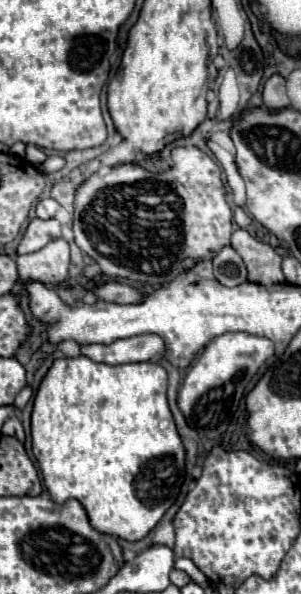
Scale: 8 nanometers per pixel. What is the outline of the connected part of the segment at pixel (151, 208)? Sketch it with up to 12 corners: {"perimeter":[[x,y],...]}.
{"perimeter":[[220,165],[92,175],[74,241],[106,275],[174,281],[230,243]]}

